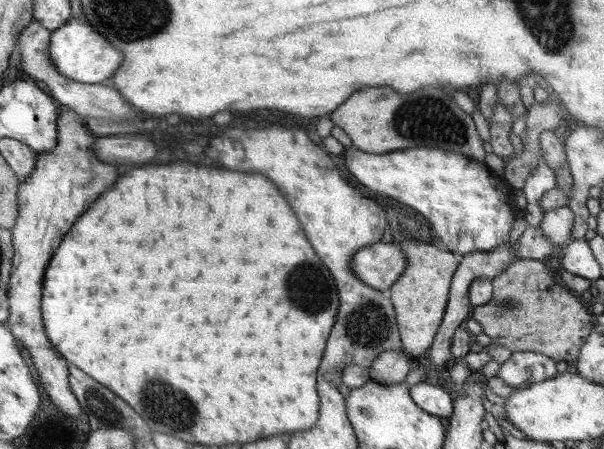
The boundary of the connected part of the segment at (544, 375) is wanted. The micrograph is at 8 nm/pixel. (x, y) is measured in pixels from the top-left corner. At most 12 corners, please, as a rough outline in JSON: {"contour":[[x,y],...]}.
{"contour":[[513,352],[496,377],[514,389],[558,375],[556,361]]}

